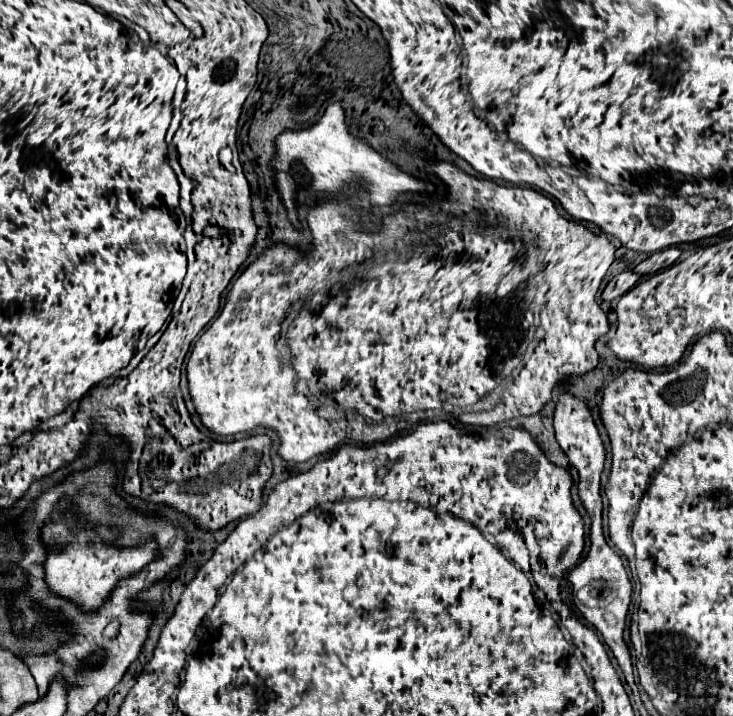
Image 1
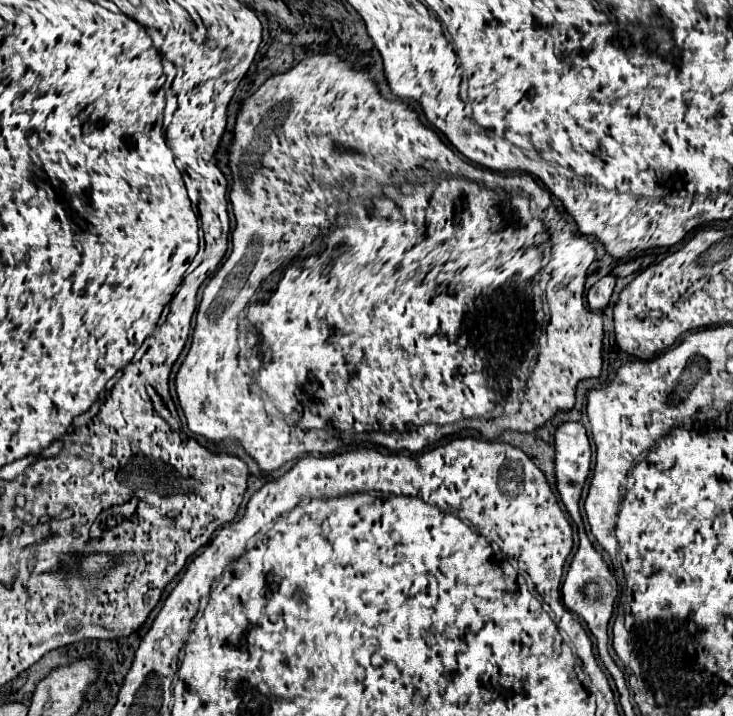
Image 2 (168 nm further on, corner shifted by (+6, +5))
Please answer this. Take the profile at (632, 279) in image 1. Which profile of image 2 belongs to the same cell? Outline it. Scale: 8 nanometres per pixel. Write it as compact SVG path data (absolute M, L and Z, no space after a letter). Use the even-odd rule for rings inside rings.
M606 275L602 277L598 283L594 283L588 291L588 305L592 311L600 311L608 305L610 301L610 295L614 291L614 285L616 285L616 277L614 275Z

